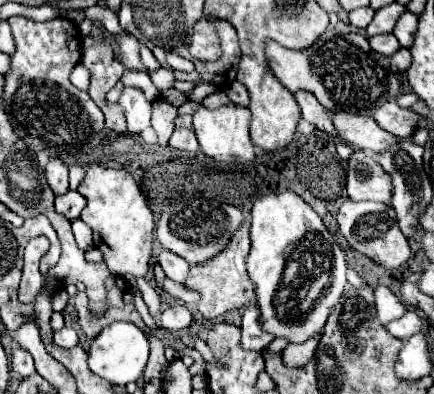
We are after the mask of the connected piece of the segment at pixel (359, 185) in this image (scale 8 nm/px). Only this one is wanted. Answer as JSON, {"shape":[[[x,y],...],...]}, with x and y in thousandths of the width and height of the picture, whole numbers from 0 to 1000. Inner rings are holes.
{"shape":[[[816,383],[802,409],[797,485],[811,510],[876,510],[899,520],[903,449],[876,424],[871,409],[834,383]]]}

